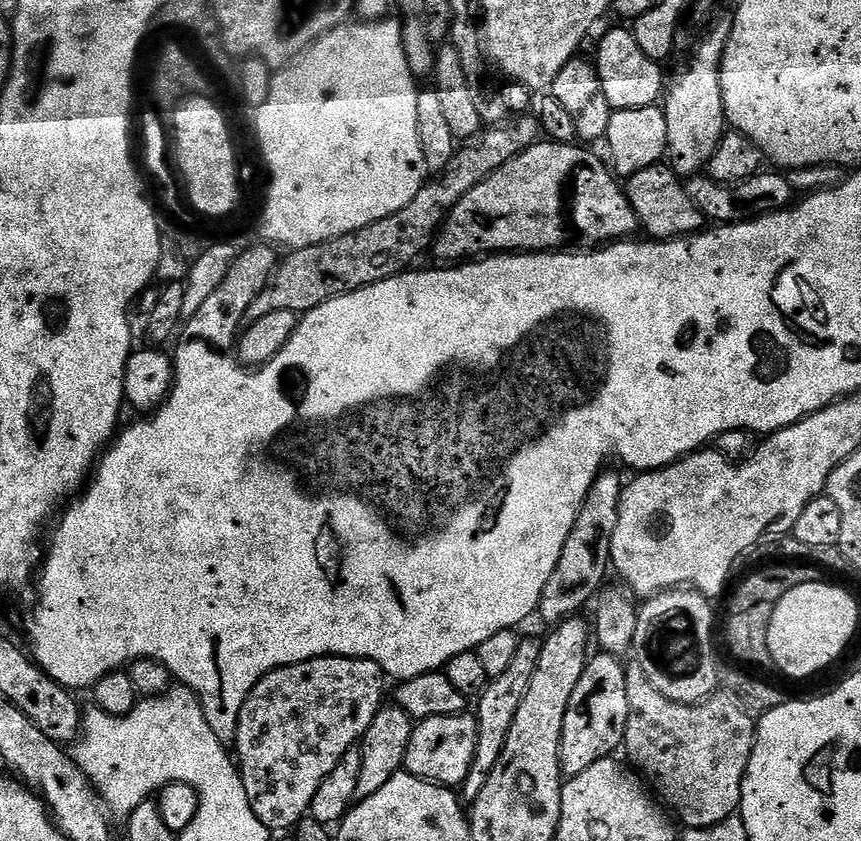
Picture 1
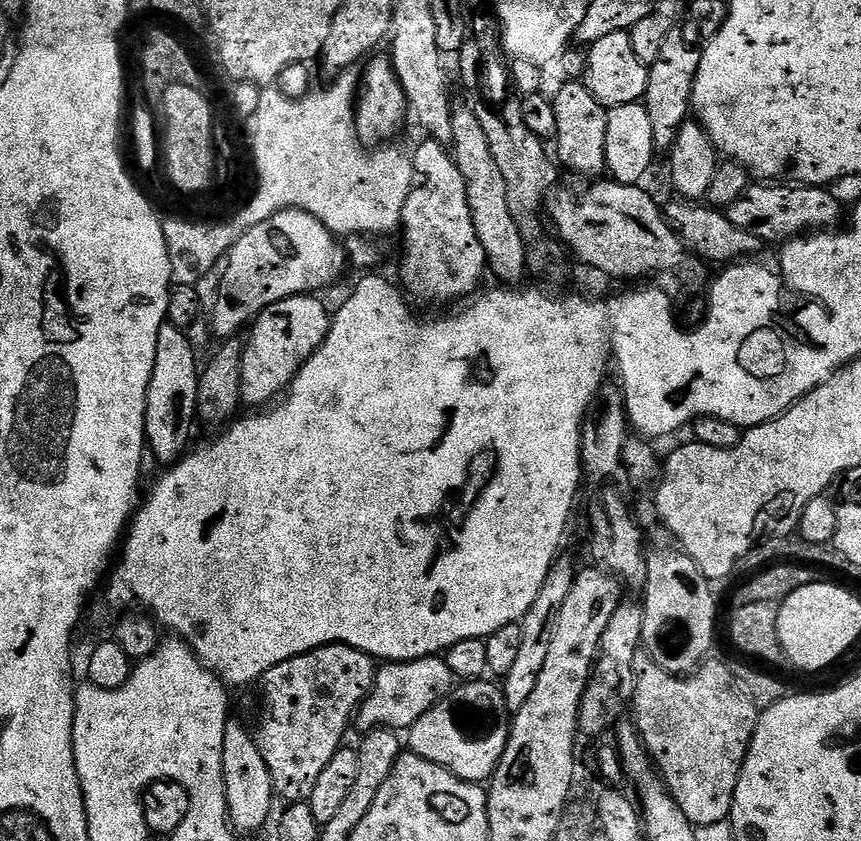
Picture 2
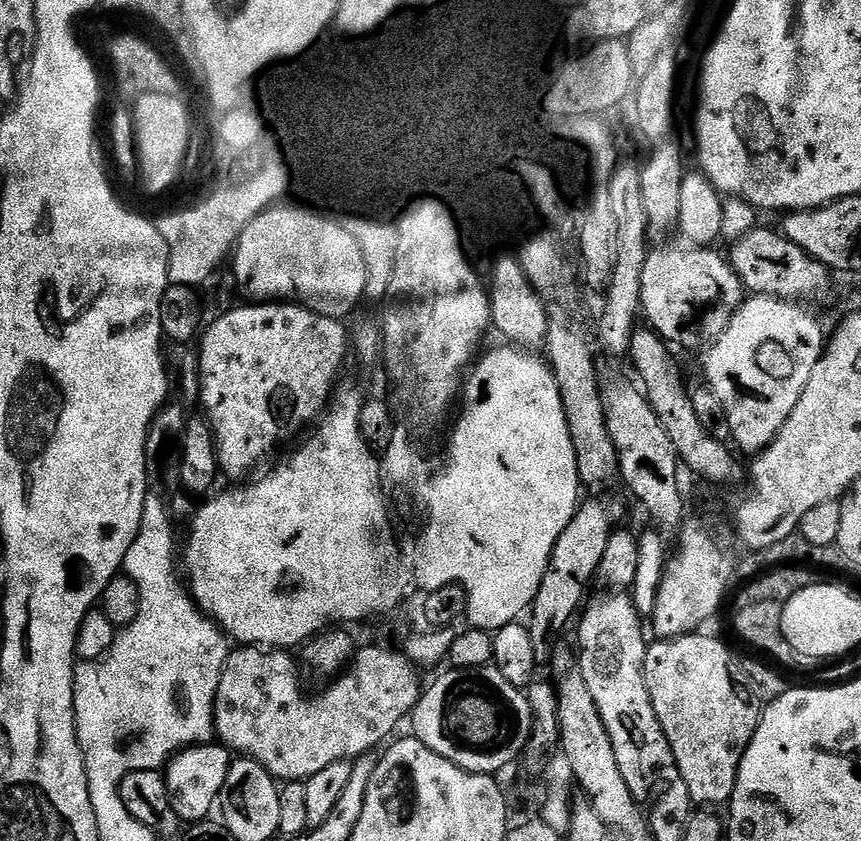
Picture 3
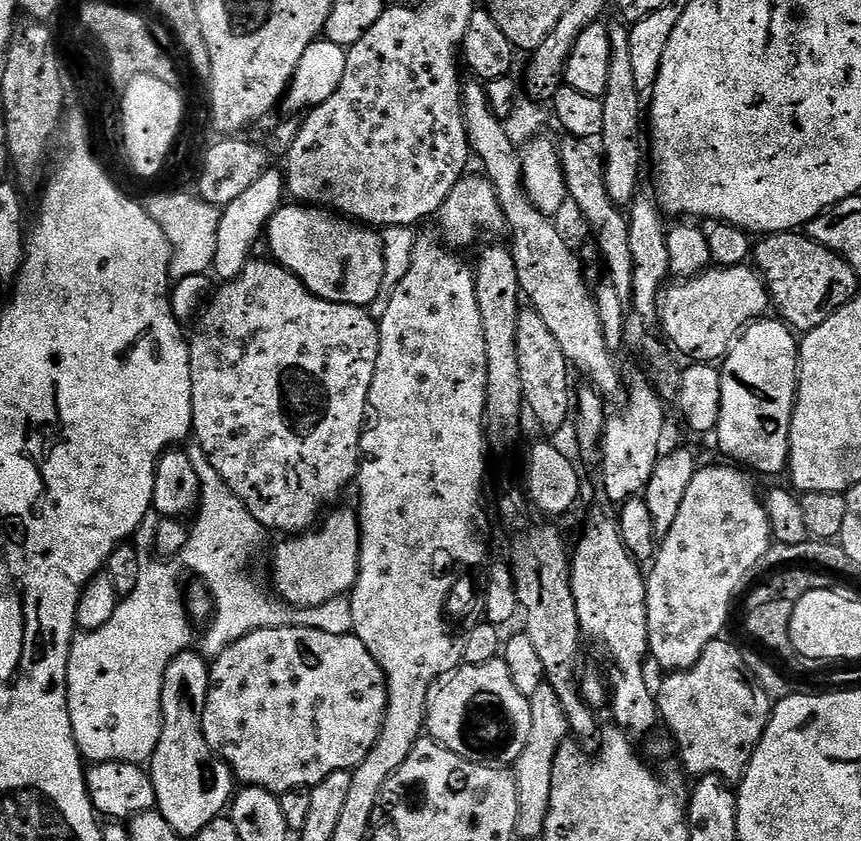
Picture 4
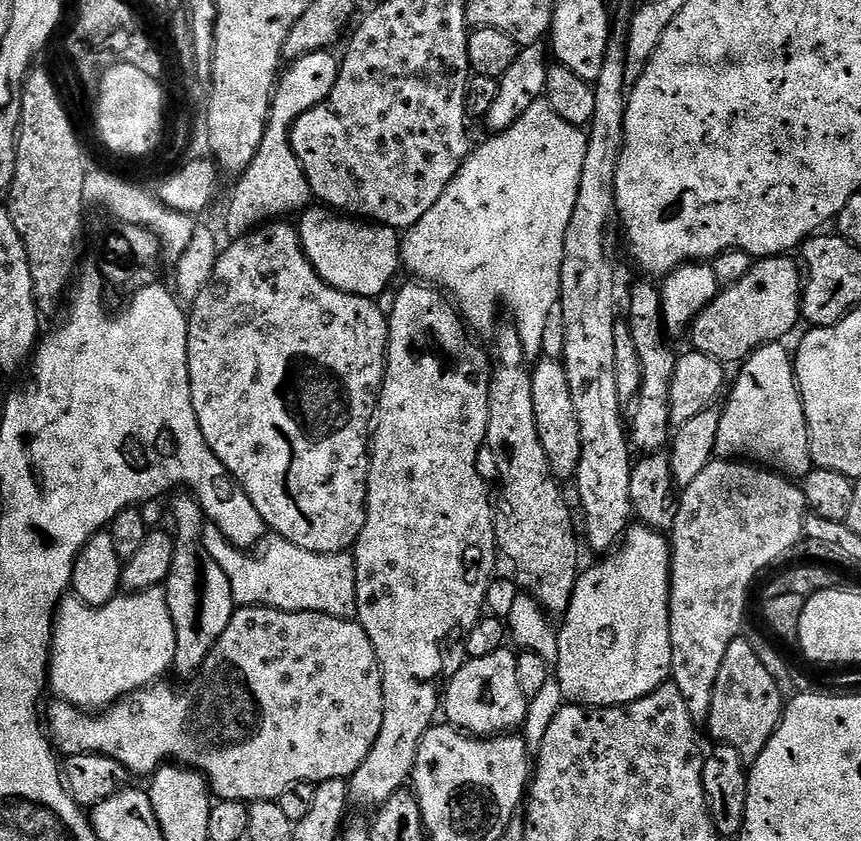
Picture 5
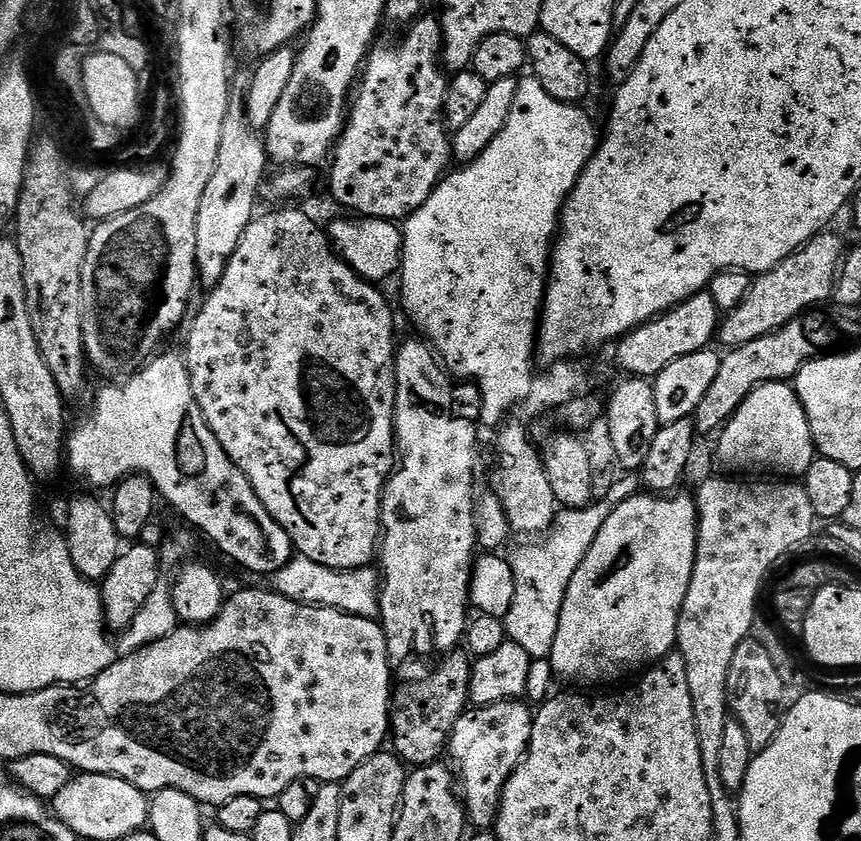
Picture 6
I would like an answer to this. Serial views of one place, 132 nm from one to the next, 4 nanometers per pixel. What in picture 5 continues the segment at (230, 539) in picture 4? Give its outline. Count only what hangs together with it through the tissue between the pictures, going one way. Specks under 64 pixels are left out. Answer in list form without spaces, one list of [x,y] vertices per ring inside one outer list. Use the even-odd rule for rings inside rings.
[[[211,526],[205,527],[202,532],[202,539],[206,550],[210,550],[210,554],[218,562],[218,566],[222,566],[222,570],[226,570],[226,578],[230,578],[232,583],[233,593],[240,594],[244,592],[243,603],[248,606],[259,606],[262,608],[281,608],[287,612],[321,612],[327,616],[334,618],[342,618],[343,620],[351,620],[356,614],[356,595],[358,594],[358,582],[356,581],[356,558],[355,555],[348,552],[311,552],[310,550],[302,550],[302,546],[294,546],[294,542],[289,540],[281,540],[279,538],[272,538],[267,541],[268,549],[265,550],[261,556],[252,556],[256,554],[249,554],[243,548],[236,548],[230,543],[228,539],[221,534],[216,528]]]

